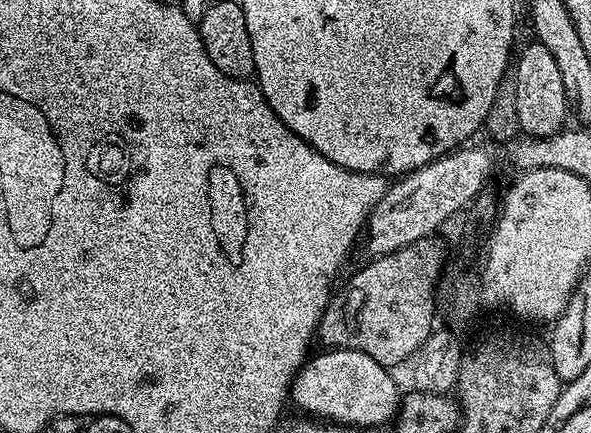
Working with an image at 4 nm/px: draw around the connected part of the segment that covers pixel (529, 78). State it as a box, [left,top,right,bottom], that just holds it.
[514,40,570,138]

